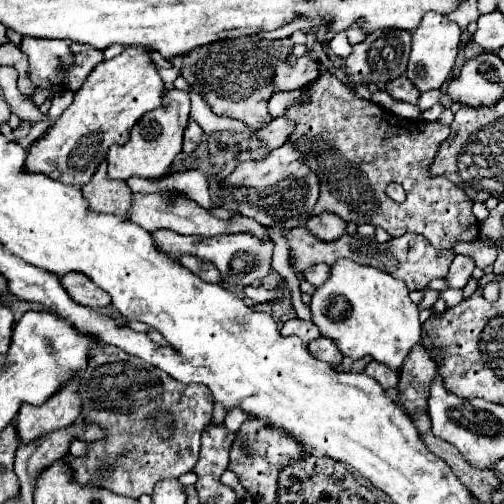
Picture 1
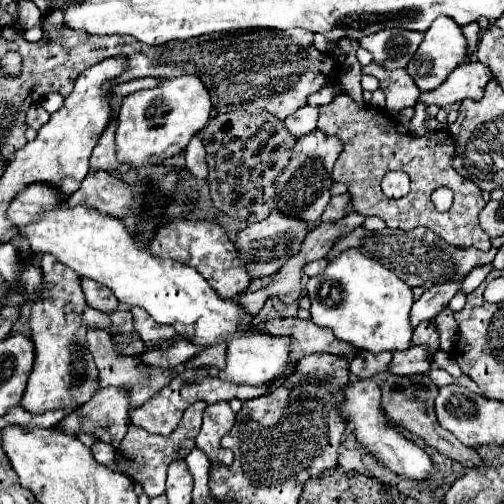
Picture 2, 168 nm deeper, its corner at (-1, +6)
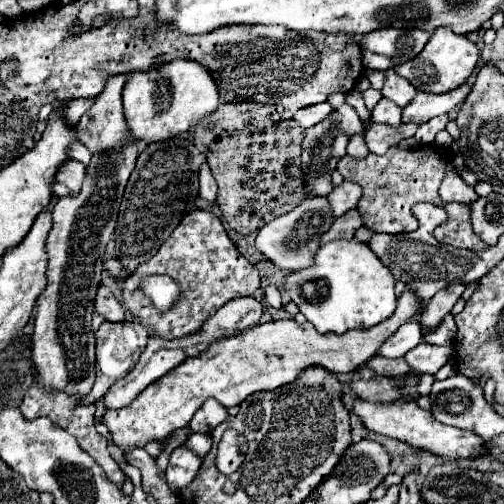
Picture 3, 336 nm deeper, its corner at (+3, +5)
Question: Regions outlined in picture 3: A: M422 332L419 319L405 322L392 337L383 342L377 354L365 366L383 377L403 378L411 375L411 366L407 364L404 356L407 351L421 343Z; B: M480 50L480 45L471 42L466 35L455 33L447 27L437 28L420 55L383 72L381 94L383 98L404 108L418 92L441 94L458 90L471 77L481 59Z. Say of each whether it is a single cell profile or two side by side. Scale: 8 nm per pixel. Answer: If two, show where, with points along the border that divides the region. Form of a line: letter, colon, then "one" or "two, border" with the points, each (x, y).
A: two, border (376, 354), (387, 357), (403, 357)
B: two, border (393, 70), (402, 76), (417, 92)

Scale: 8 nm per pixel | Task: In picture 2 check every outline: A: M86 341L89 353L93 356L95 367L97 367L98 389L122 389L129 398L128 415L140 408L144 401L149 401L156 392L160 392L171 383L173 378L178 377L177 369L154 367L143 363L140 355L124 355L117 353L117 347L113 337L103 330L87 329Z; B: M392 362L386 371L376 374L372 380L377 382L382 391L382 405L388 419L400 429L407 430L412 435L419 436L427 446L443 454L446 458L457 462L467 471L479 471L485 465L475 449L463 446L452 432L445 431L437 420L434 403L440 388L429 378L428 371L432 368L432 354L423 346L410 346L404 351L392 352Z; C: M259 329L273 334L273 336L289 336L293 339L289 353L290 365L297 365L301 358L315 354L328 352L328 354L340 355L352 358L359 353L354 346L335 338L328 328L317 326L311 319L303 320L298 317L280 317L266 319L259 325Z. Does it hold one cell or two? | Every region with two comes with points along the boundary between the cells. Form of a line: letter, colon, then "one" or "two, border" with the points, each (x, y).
A: one
B: two, border (386, 371), (398, 375), (427, 373)
C: one

